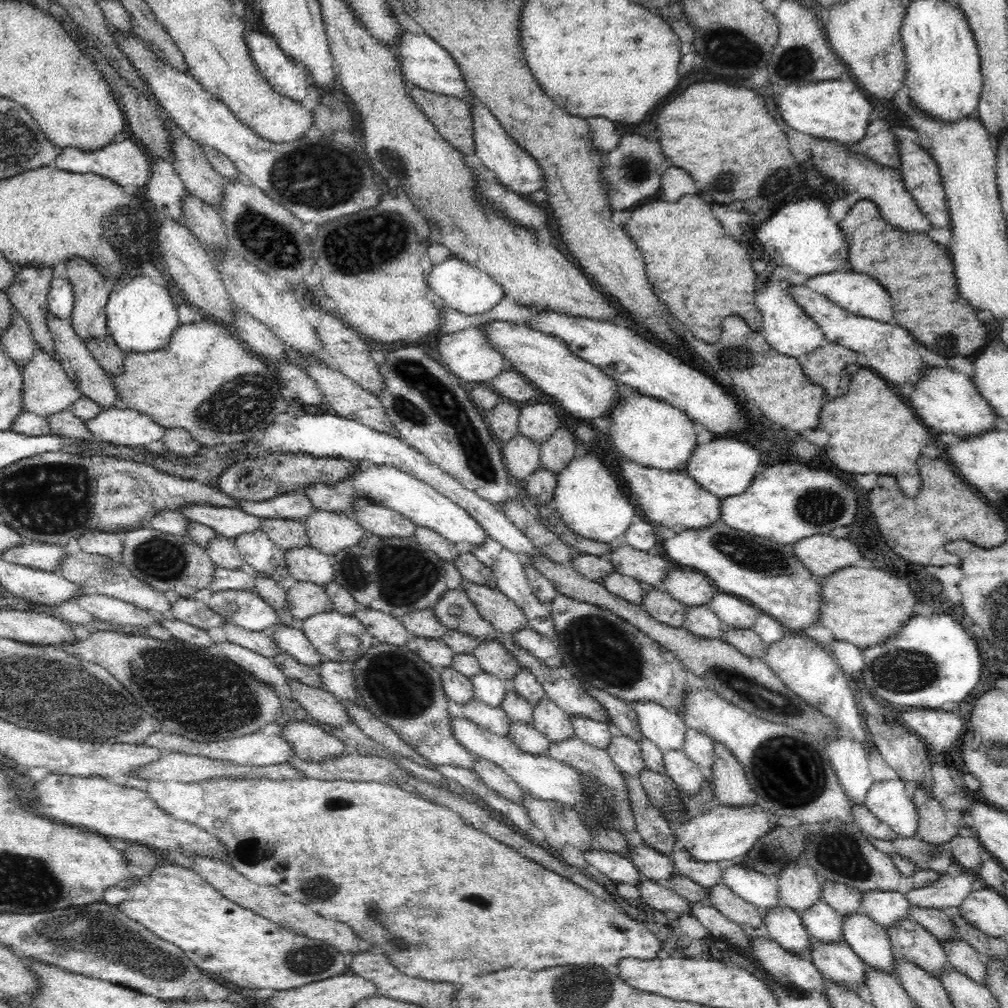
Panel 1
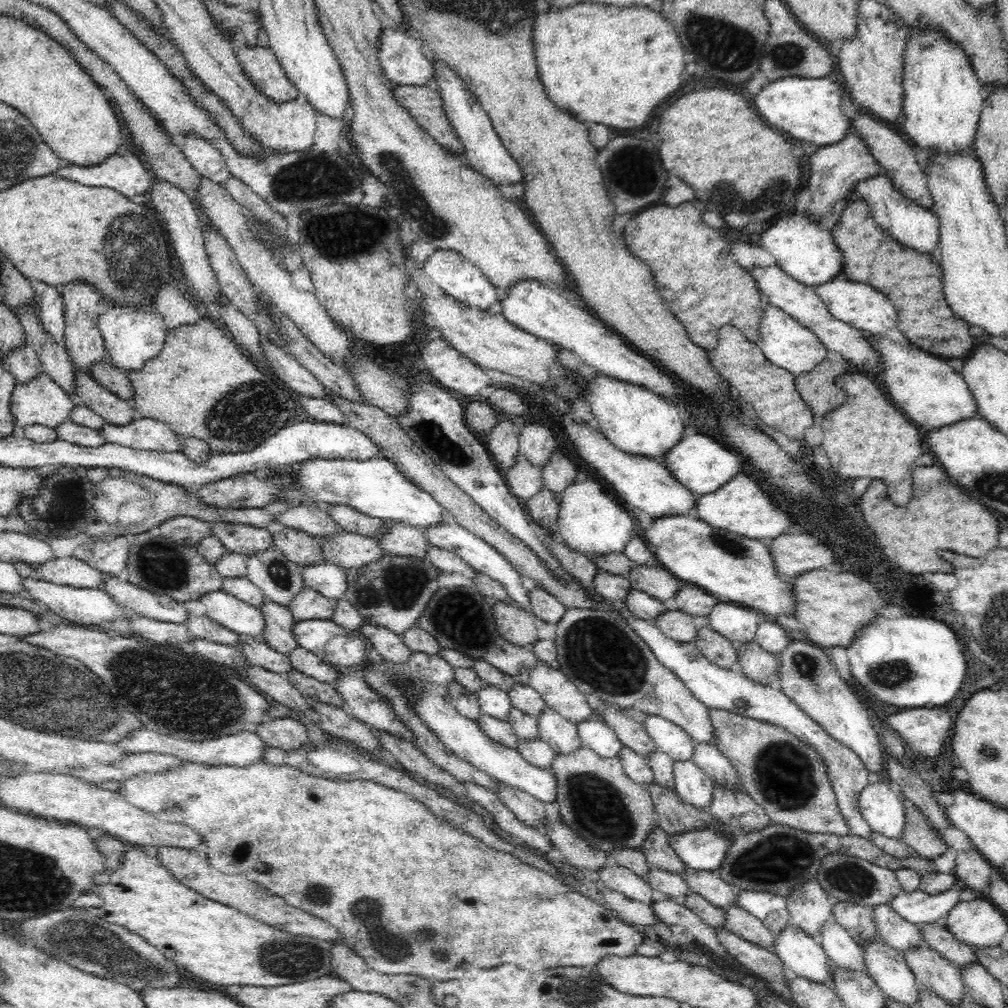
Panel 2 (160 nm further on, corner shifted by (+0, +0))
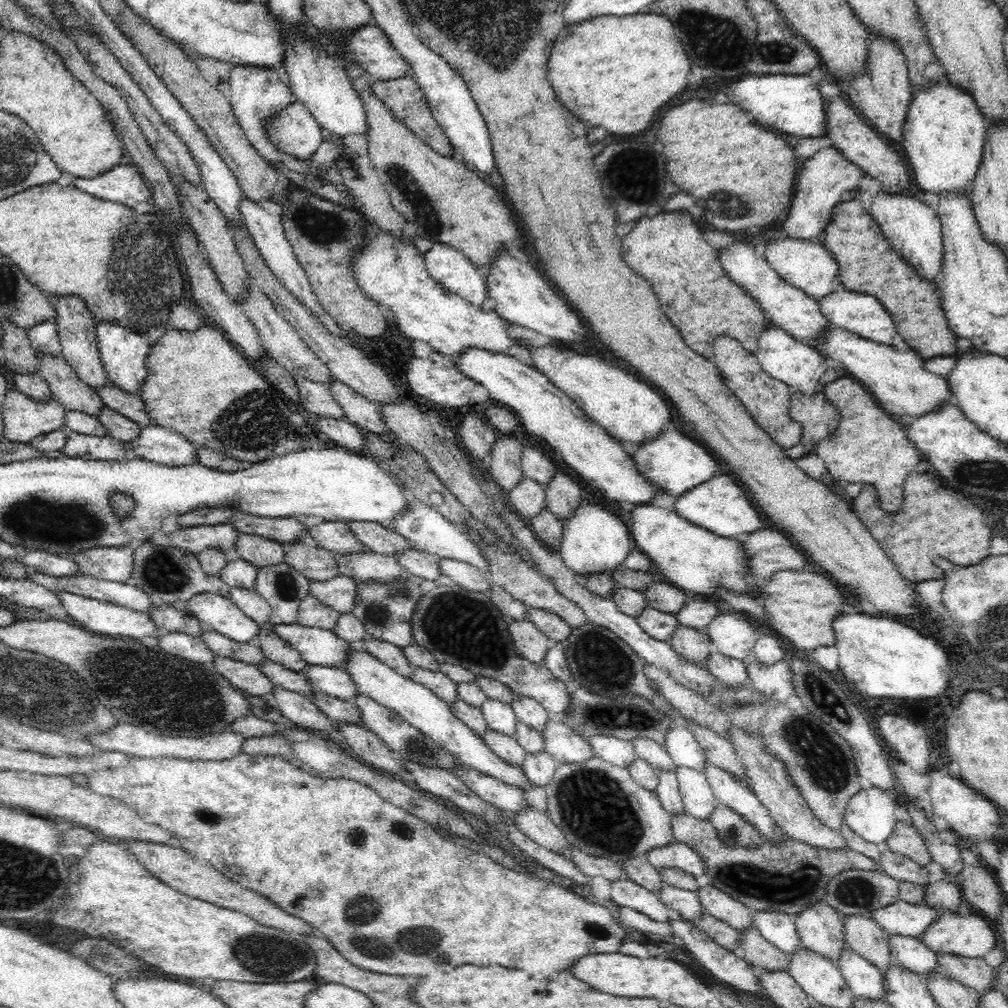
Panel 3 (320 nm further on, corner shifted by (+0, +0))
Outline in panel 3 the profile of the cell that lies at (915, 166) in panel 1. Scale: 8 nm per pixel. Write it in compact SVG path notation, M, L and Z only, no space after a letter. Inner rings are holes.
M834 97L826 101L825 109L825 137L831 141L831 146L835 146L846 160L859 166L865 174L880 180L886 193L909 194L912 182L910 168L904 164L894 146L882 139L881 135L855 111L846 97Z

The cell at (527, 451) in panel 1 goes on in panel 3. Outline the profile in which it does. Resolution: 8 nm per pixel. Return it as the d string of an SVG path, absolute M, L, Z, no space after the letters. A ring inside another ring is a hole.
M523 476L507 494L508 504L520 518L529 522L532 516L538 516L546 507L545 492L546 485Z

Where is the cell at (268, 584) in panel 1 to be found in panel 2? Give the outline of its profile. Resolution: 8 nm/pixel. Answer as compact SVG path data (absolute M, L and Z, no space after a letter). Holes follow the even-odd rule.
M266 598L261 610L265 620L264 642L272 650L290 656L290 652L298 645L293 633L295 621L290 609Z

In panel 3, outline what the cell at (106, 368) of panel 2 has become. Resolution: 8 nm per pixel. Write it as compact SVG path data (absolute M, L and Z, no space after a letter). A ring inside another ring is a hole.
M106 382L104 386L100 386L97 393L101 396L106 407L115 410L115 412L135 422L138 426L144 427L155 424L148 416L148 411L146 411L146 405L141 395L124 392L109 382Z

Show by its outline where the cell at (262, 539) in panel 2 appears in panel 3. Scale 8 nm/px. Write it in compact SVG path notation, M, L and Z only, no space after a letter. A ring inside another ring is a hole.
M239 534L234 550L235 558L256 566L277 566L285 562L285 546L262 536Z

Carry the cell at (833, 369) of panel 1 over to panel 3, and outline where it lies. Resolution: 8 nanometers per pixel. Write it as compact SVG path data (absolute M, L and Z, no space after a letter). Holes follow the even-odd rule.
M822 387L812 396L794 392L788 416L802 425L801 443L804 454L814 451L818 442L832 434L841 419L840 412L827 401Z

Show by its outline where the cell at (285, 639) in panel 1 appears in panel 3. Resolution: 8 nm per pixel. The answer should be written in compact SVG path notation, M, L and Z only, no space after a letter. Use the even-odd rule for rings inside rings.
M306 664L304 669L304 677L316 692L351 702L359 694L356 683L344 669L312 664Z

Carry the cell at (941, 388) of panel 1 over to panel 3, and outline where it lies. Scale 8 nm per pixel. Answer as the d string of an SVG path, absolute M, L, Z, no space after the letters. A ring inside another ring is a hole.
M830 327L830 330L826 330L810 345L826 358L842 362L842 374L861 382L879 405L892 416L908 414L918 418L952 400L946 377L928 372L923 365L925 359L912 349L901 352L893 345L880 344L835 327Z

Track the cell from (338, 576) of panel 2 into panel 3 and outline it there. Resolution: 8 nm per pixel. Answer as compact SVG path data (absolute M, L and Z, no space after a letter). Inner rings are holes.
M340 574L326 581L310 581L309 592L340 615L351 614L356 605L357 586L352 578Z

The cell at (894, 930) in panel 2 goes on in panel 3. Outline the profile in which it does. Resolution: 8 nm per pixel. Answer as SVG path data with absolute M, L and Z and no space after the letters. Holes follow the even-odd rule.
M890 934L888 938L893 964L925 977L939 967L937 953L925 946L920 937Z

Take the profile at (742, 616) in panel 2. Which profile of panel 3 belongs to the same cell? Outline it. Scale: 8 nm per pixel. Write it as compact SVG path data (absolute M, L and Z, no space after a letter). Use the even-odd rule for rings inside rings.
M734 612L734 614L726 613L720 614L714 618L714 621L706 626L706 633L710 637L710 640L715 645L714 650L728 658L735 658L736 660L747 661L749 657L751 657L751 652L753 651L754 645L756 644L756 640L758 640L758 635L761 630L757 629L754 624L752 624L752 620L748 616L744 616L744 614L735 614L740 612Z

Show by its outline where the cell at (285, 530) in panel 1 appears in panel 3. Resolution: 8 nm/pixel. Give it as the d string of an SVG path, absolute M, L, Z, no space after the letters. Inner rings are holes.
M309 541L284 546L285 562L308 581L326 581L341 574L335 555L324 548Z

